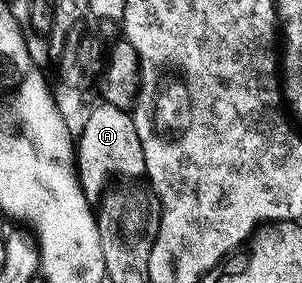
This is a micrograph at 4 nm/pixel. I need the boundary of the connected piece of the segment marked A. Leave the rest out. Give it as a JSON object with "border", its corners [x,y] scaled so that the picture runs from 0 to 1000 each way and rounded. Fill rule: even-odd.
{"border":[[[331,364],[285,403],[278,456],[255,473],[255,594],[262,654],[291,703],[315,703],[344,678],[341,650],[364,611],[414,611],[427,625],[470,629],[483,615],[480,534],[467,534],[467,491],[454,491],[447,417],[417,385],[391,385],[358,364]]]}

